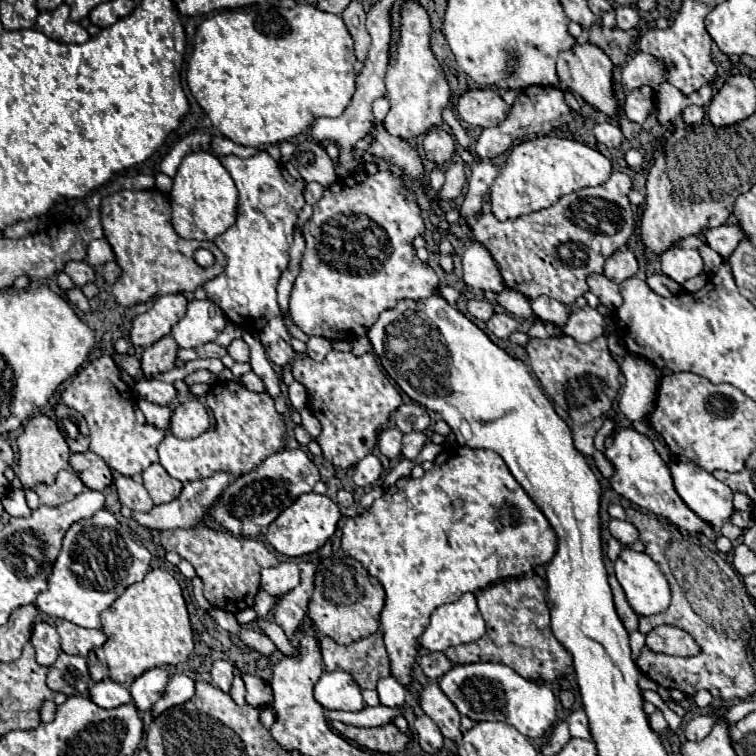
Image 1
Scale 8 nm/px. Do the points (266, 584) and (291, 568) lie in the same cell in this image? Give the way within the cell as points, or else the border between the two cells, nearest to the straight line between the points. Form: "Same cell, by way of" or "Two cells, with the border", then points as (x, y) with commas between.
Same cell, by way of (277, 575)

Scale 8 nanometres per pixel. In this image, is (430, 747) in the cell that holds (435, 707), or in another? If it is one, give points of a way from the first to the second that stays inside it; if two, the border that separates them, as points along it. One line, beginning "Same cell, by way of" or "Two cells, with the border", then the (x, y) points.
Two cells, with the border (425, 715), (429, 716), (439, 726), (441, 734), (443, 734), (446, 741)

